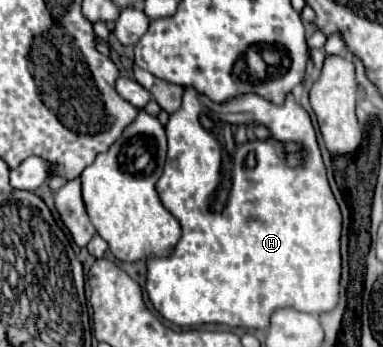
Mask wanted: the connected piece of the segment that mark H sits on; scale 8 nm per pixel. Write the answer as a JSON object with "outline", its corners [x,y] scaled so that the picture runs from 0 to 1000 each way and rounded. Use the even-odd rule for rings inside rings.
{"outline":[[[491,248],[491,254],[480,254],[470,317],[449,323],[439,340],[439,357],[433,357],[439,450],[433,450],[428,496],[423,496],[418,519],[407,524],[407,553],[418,565],[423,588],[433,594],[433,605],[444,605],[444,617],[454,617],[454,628],[470,640],[475,680],[470,680],[460,715],[439,738],[397,738],[381,749],[381,841],[386,841],[397,882],[439,928],[475,945],[501,945],[517,934],[590,934],[603,945],[668,945],[668,951],[700,945],[705,905],[721,888],[768,888],[768,893],[809,899],[809,905],[841,905],[841,899],[867,893],[883,876],[883,841],[888,841],[893,622],[888,622],[888,599],[883,599],[872,559],[851,519],[851,484],[841,473],[836,427],[825,409],[825,380],[815,369],[804,323],[768,288],[762,271],[747,277],[742,300],[731,300],[731,305],[674,271],[627,271],[595,294],[564,300],[564,311],[585,311],[585,323],[616,323],[616,329],[585,329],[585,323],[548,317],[538,300],[522,294],[517,265]],[[627,369],[637,369],[637,392],[674,392],[674,375],[700,375],[700,386],[695,386],[700,398],[695,403],[668,398],[668,403],[642,403],[632,415],[616,415],[616,392],[632,386],[632,380],[621,380]],[[742,409],[768,409],[783,427],[783,461],[773,473],[757,473],[752,444],[742,432]]]}

